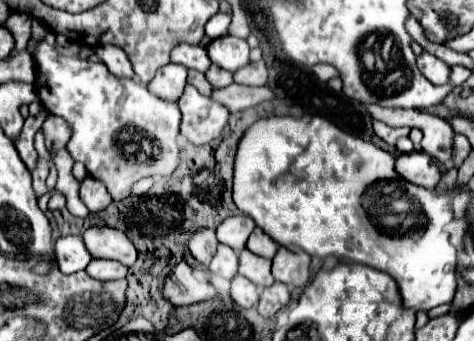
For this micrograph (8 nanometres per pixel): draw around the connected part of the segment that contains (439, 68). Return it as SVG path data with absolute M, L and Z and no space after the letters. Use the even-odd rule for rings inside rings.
M424 52L422 56L418 56L418 66L420 66L420 72L436 86L450 82L450 66L440 58Z

